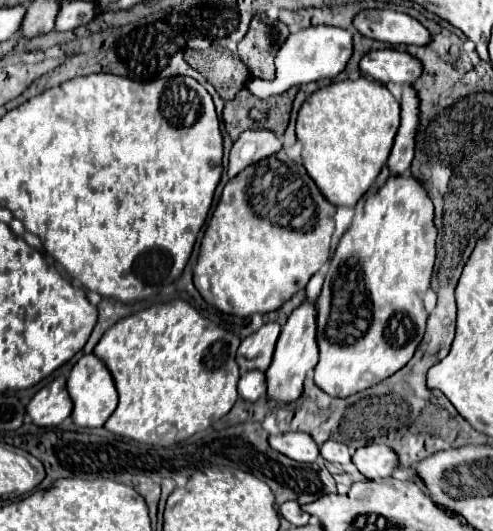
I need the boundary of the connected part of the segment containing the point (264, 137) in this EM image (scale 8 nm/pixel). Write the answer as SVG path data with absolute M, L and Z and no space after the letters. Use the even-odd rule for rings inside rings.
M249 128L233 144L229 156L229 178L235 178L239 170L269 158L281 150L281 140L269 128Z

